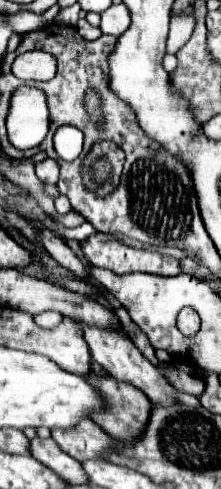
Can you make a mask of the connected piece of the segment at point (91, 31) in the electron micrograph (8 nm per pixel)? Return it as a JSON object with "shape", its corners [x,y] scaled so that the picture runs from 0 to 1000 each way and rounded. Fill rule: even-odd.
{"shape":[[[357,39],[357,47],[348,47],[348,63],[357,63],[385,80],[439,80],[439,76],[457,72],[457,59],[403,51],[385,39]]]}

